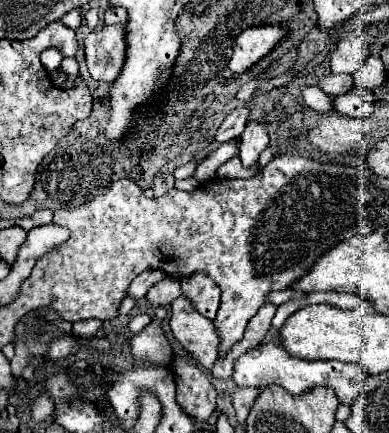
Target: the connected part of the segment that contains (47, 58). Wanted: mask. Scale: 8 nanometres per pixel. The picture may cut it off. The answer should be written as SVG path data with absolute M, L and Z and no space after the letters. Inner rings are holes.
M49 48L49 50L45 50L45 52L41 54L41 64L43 64L45 70L49 70L49 72L55 70L55 68L59 68L61 60L63 60L63 56L61 56L61 52L55 50L55 48Z

